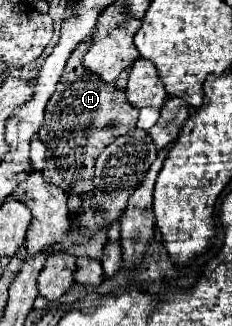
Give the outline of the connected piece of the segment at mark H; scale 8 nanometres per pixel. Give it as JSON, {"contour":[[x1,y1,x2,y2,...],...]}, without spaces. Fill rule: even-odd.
{"contour":[[87,41,79,43,79,47,75,47,71,57,67,59,65,71,57,83,57,91,51,95,45,107,45,119,41,123,41,129,37,131,39,139,47,149,43,169,45,179,51,185,61,187,67,195,77,197,91,193,95,189,93,169,97,157,111,143,111,139,131,133,139,117,139,111,131,107,131,103,127,101,125,89,119,89,115,83,105,83,103,79,85,69,83,55,87,49],[113,125,115,131,109,131,107,127]]}

